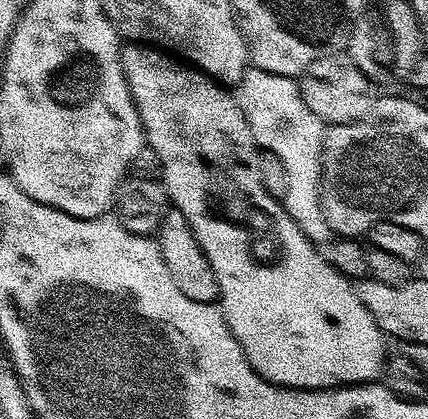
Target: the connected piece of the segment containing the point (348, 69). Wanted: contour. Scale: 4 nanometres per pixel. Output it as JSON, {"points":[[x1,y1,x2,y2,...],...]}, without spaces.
{"points":[[346,53,321,56,307,66,297,79,301,98,325,125,351,123,366,115,377,98,376,84,351,60]]}

